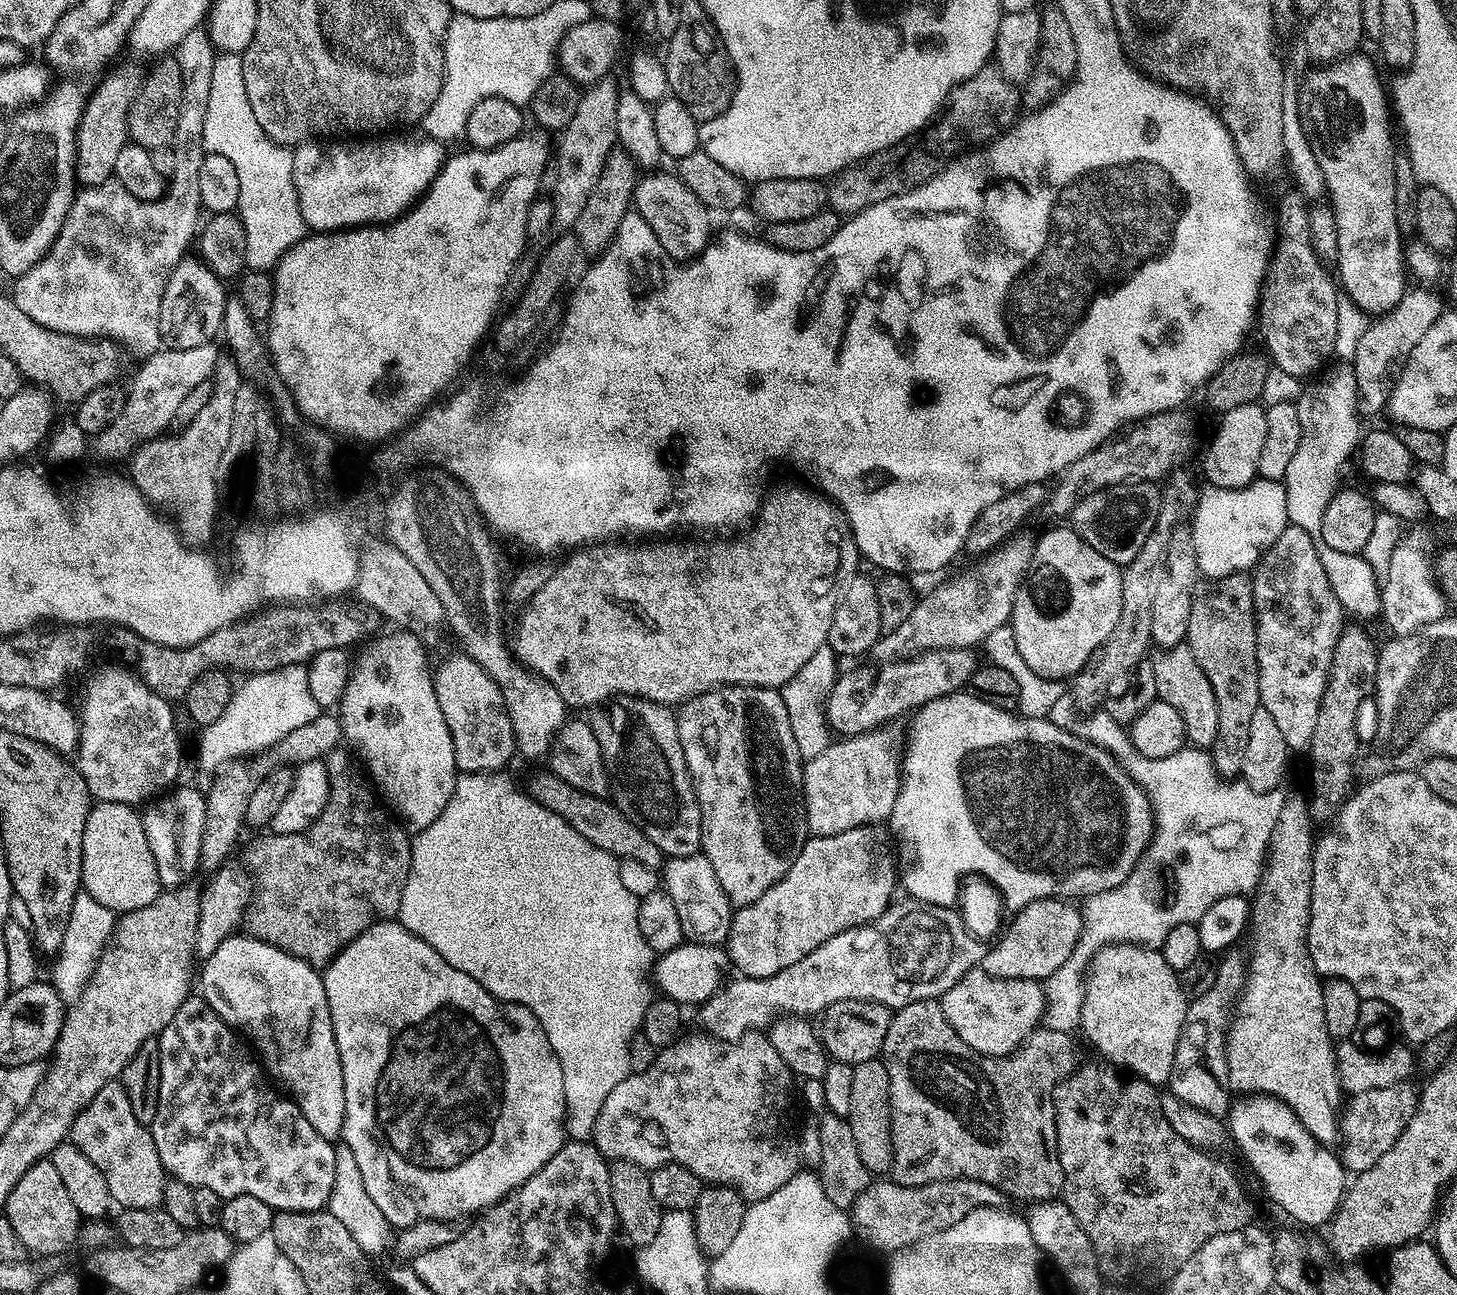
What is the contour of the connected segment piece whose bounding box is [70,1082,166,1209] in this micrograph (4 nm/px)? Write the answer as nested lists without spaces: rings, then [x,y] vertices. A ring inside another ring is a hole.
[[[113,1082],[102,1086],[94,1098],[74,1118],[70,1143],[78,1146],[106,1178],[113,1201],[121,1209],[158,1208],[164,1203],[166,1173],[158,1158],[149,1125],[134,1118],[130,1098],[126,1098],[123,1083]]]

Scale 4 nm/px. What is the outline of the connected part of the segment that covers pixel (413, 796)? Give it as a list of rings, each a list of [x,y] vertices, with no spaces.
[[[392,630],[389,636],[382,635],[369,639],[363,645],[365,648],[356,658],[354,656],[348,685],[338,703],[339,722],[343,739],[347,743],[349,740],[356,747],[355,755],[362,764],[364,759],[363,767],[379,795],[392,803],[391,811],[413,833],[418,833],[430,826],[430,822],[434,822],[438,814],[442,814],[446,802],[450,802],[450,794],[454,794],[458,775],[454,742],[450,738],[446,718],[442,718],[442,710],[438,706],[438,698],[432,685],[434,668],[433,665],[428,665],[425,641],[420,640],[413,632],[403,630]]]

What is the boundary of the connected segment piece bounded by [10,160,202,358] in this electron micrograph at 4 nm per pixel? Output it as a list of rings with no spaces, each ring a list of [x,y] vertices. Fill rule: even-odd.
[[[184,160],[184,164],[180,164],[180,172],[174,170],[164,195],[158,200],[139,200],[134,198],[134,194],[130,194],[130,190],[126,190],[126,186],[122,186],[122,182],[115,178],[103,180],[100,184],[89,184],[81,187],[77,191],[76,197],[72,199],[72,205],[66,214],[62,230],[58,234],[58,238],[53,242],[50,251],[26,275],[19,277],[15,281],[16,289],[10,292],[10,299],[18,306],[18,310],[22,310],[22,314],[30,314],[30,318],[34,318],[34,322],[38,322],[55,332],[64,332],[67,336],[103,338],[108,342],[115,342],[117,345],[125,344],[134,355],[140,356],[139,358],[150,358],[154,353],[159,352],[162,347],[160,338],[160,307],[162,306],[164,287],[170,278],[170,274],[176,268],[176,263],[179,260],[185,259],[187,252],[184,251],[187,250],[188,243],[191,240],[193,243],[197,239],[198,225],[202,220],[202,215],[200,216],[202,205],[200,203],[200,196],[196,192],[196,182],[198,181],[196,172],[188,172],[188,168],[196,168],[196,164],[188,164],[188,160]]]

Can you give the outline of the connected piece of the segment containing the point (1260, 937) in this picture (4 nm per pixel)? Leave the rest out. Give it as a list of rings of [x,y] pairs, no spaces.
[[[1292,796],[1281,803],[1272,828],[1266,859],[1259,883],[1250,900],[1250,936],[1252,953],[1246,956],[1246,975],[1242,991],[1234,1005],[1226,1029],[1224,1053],[1228,1059],[1226,1083],[1236,1094],[1269,1094],[1277,1096],[1294,1110],[1294,1114],[1310,1130],[1315,1140],[1325,1146],[1338,1140],[1338,1113],[1342,1108],[1340,1074],[1336,1071],[1334,1037],[1326,1030],[1326,1014],[1322,1014],[1322,977],[1310,958],[1308,923],[1312,897],[1312,836],[1314,821],[1307,799]]]

